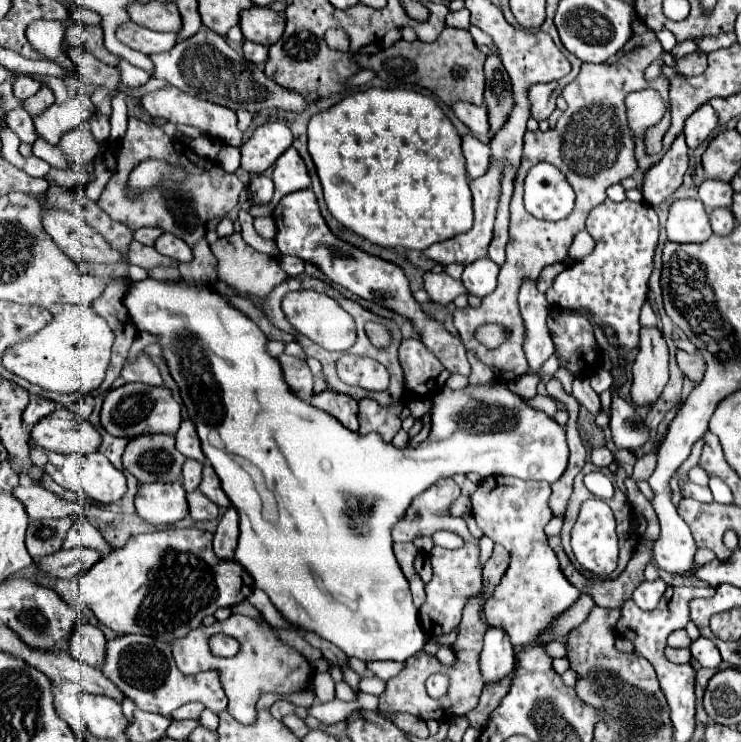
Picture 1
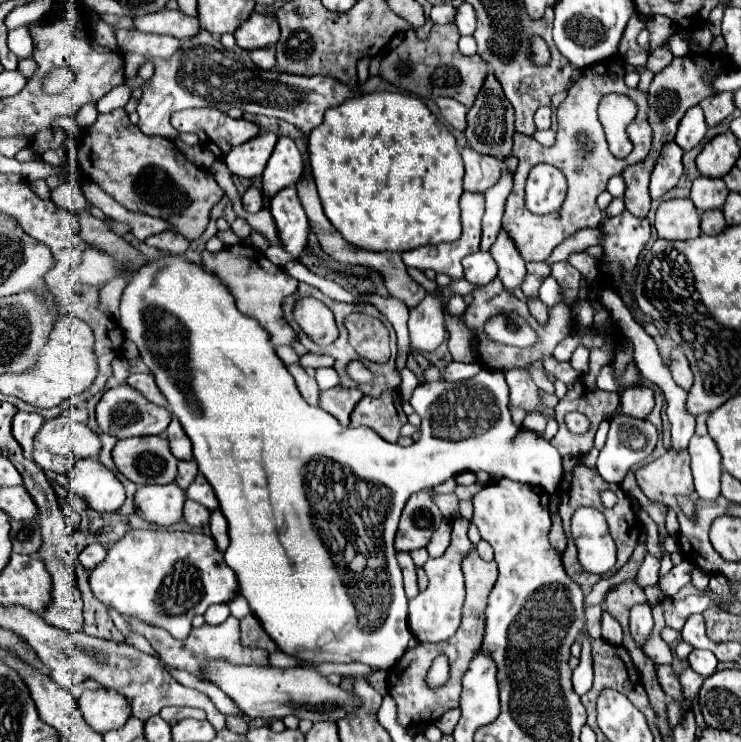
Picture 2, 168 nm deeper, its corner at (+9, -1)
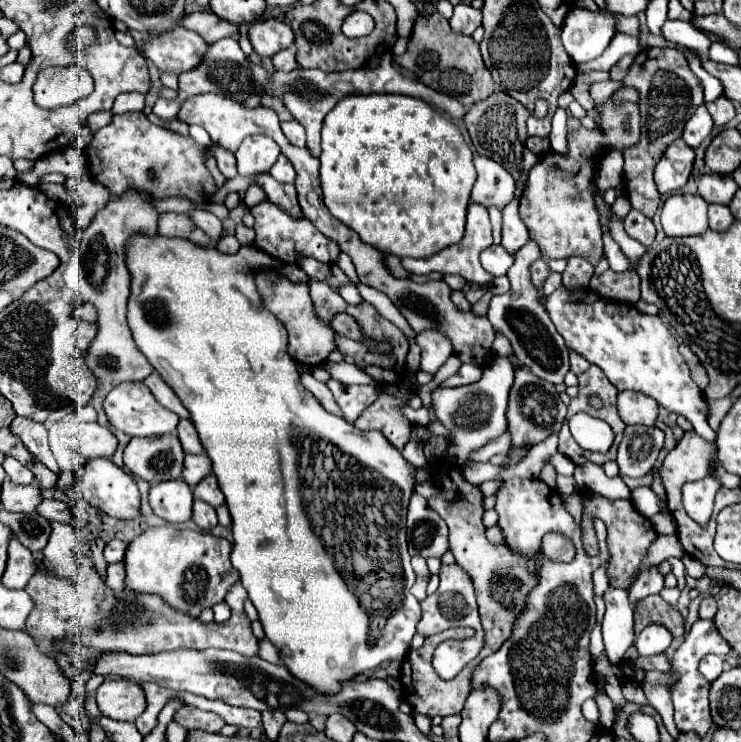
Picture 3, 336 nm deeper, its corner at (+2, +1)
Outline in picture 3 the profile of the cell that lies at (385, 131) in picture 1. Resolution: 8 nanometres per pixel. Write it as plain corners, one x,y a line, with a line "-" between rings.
405,94
345,96
327,114
321,138
321,188
325,206
337,220
353,228
363,244
399,258
425,258
463,238
471,188
477,178
473,154
459,128
431,104

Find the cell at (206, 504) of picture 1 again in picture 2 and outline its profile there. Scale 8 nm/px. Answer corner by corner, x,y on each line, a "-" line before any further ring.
186,500
186,504
184,504
184,520
186,520
192,528
206,526
208,520
210,520
210,510
204,508
202,504
194,502
194,500

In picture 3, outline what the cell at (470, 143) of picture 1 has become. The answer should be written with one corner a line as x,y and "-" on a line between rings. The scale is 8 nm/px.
477,156
475,158
477,168
477,182
471,192
471,200
479,202
483,206
499,206
503,208
509,198
513,198
515,192
515,180
513,176
495,160

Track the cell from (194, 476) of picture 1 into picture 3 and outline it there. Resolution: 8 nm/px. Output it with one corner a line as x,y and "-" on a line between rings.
199,454
199,456
185,456
185,468
183,468
183,480
195,488
199,484
199,480
203,480
207,474
211,472
211,462
207,454

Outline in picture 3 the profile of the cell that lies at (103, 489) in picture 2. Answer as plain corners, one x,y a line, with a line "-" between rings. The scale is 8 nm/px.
93,458
85,462
83,474
85,500
113,518
139,516
139,490
133,478
109,458

